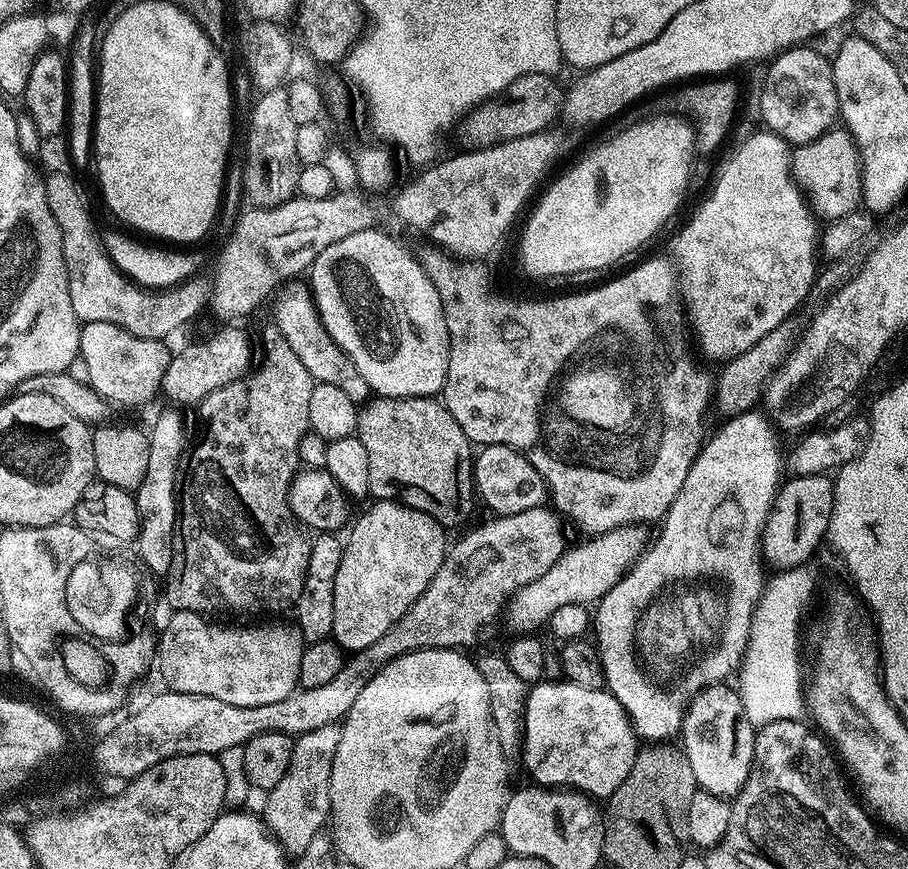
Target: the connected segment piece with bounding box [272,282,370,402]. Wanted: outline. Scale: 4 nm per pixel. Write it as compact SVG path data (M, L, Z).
M288 282L275 293L276 305L272 308L272 316L276 319L275 331L286 342L290 342L290 350L298 354L302 366L310 370L315 383L339 386L349 398L354 398L357 402L367 401L370 389L366 378L358 374L351 358L337 346L334 338L330 338L326 326L320 320L316 302L312 298L311 287L307 283L298 283L300 282Z

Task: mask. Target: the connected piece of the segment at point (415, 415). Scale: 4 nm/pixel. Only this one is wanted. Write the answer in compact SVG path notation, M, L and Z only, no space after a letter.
M373 395L360 408L355 436L366 446L368 491L376 500L399 500L430 514L448 530L467 516L474 498L474 445L462 434L462 426L454 422L454 414L439 399Z

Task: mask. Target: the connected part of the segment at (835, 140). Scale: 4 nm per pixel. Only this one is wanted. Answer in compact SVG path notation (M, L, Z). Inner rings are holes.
M833 126L817 140L793 147L790 175L796 181L796 187L803 192L808 207L821 221L837 220L861 207L860 154L848 129L843 126Z

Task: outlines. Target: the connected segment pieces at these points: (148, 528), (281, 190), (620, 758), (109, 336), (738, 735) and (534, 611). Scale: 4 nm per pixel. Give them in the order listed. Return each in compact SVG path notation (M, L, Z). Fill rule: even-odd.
M164 412L160 417L156 420L156 425L153 428L150 428L148 432L148 441L150 442L150 459L148 459L146 465L146 478L142 478L142 486L138 486L135 490L136 497L136 509L138 510L138 514L140 515L140 532L136 535L136 539L134 541L134 547L136 547L136 552L140 555L140 560L145 564L146 567L149 568L150 571L153 572L154 575L160 576L160 578L167 577L168 571L170 570L170 562L172 561L172 539L176 536L176 502L178 499L178 477L180 474L180 469L182 467L182 457L186 452L186 440L184 444L184 420L179 416L176 412Z
M283 87L265 92L258 98L248 124L242 186L251 207L273 208L293 199L297 193L298 174L302 167L295 147L298 125L291 117Z
M541 682L529 687L528 700L524 703L524 743L522 745L522 761L528 767L528 772L533 776L535 783L540 786L571 786L593 798L607 798L626 782L626 774L630 774L630 766L634 766L634 758L638 751L638 737L635 728L632 727L632 719L626 714L626 710L614 698L611 692L605 689L586 689L585 686L569 682Z
M90 322L84 324L80 330L80 356L86 362L90 378L88 383L94 390L102 394L104 400L111 405L144 404L147 400L152 400L161 391L163 375L166 374L167 366L172 360L173 353L168 352L169 345L163 340L151 340L150 338L138 338L110 322Z
M727 683L711 684L697 692L684 711L684 722L678 733L686 758L690 758L690 770L694 770L697 785L707 792L725 798L735 797L749 774L752 765L754 726L746 718L740 701L740 693L735 687L727 688Z
M639 523L625 524L623 528L593 535L585 544L576 544L573 548L571 545L564 551L562 558L550 566L550 570L522 586L508 601L506 615L508 614L508 624L513 628L513 633L532 634L540 630L536 628L543 629L558 606L588 606L600 601L645 551L650 536L644 528L647 527Z

